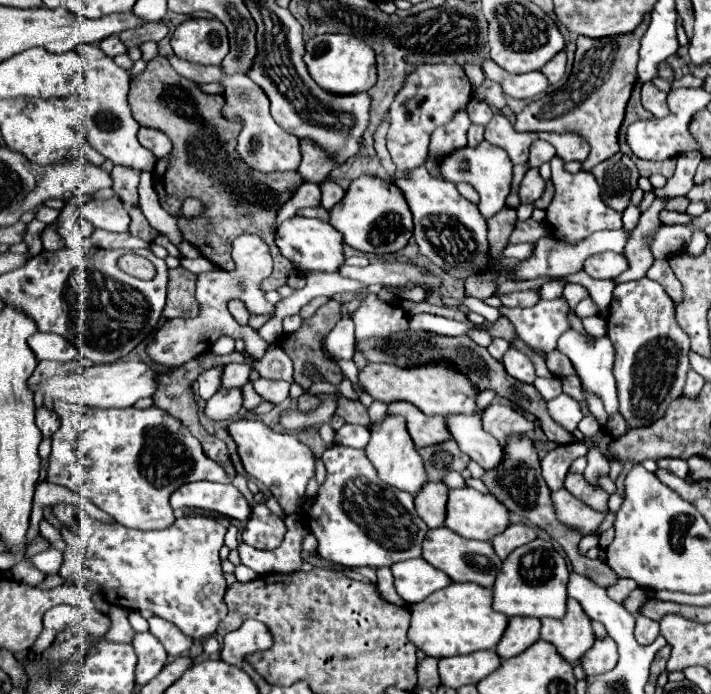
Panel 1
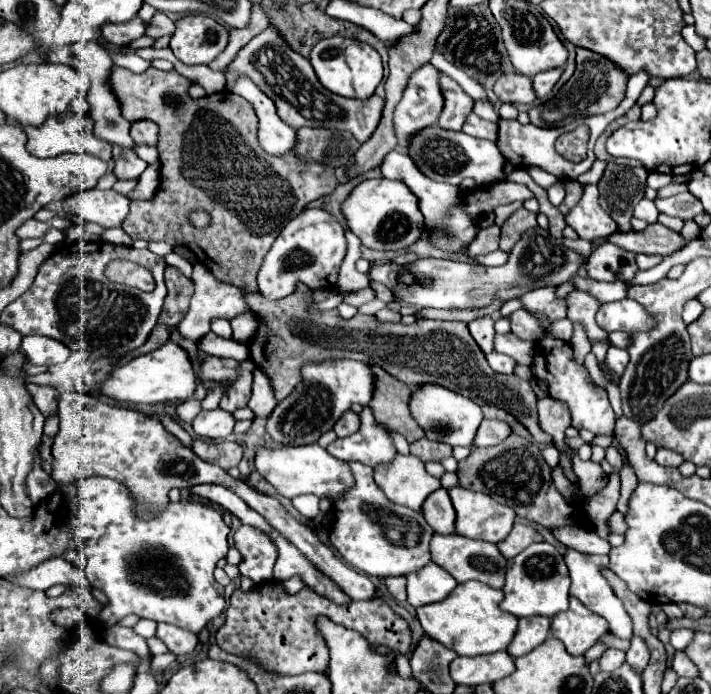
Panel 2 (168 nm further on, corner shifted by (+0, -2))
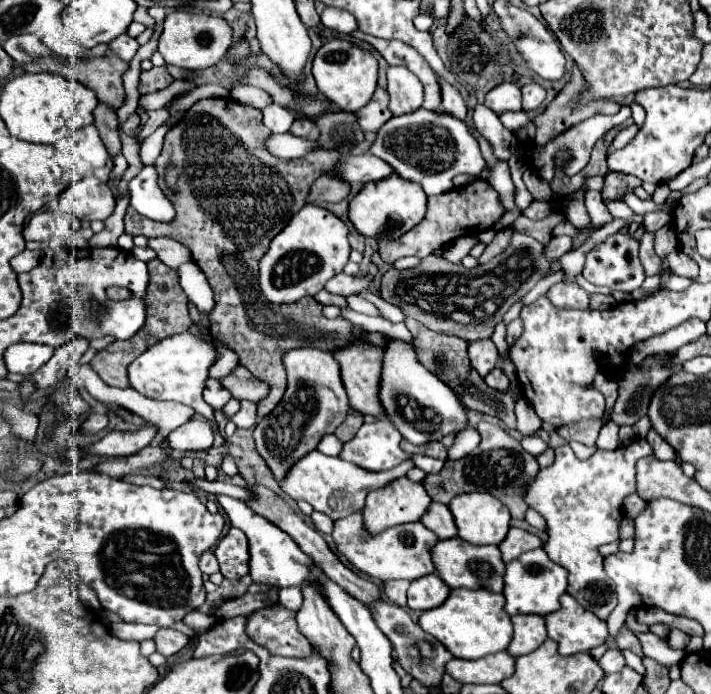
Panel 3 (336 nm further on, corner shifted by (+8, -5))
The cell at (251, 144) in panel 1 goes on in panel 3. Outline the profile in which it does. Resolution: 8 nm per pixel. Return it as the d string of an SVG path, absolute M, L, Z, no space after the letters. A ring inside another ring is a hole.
M270 103L268 107L264 107L264 125L272 133L286 133L290 129L292 121L294 121L294 115L288 109L284 109L276 103Z

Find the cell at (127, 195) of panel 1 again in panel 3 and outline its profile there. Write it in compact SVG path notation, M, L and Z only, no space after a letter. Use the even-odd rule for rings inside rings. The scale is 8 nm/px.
M98 105L94 109L94 127L98 129L100 139L106 145L112 161L120 155L120 137L118 137L116 125L118 125L116 113L108 113L108 109L104 109L104 105Z

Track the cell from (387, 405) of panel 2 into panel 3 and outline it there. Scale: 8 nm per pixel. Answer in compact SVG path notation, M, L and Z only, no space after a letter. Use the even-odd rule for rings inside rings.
M354 343L348 345L340 351L334 353L334 357L340 363L342 369L342 381L350 397L350 405L360 411L362 415L372 415L378 419L386 417L386 411L380 403L380 381L382 381L382 361L384 361L384 351L376 345L370 343Z

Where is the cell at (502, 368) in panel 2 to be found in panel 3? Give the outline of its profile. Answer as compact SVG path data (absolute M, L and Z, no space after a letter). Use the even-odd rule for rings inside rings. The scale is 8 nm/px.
M496 365L496 367L484 377L484 381L486 381L492 389L500 389L500 391L506 391L508 385L510 385L510 381L508 381L508 377L506 377L506 373L504 373L504 369L502 369L500 365Z

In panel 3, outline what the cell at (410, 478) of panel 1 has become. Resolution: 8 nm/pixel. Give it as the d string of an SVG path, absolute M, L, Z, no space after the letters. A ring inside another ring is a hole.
M398 477L382 489L374 489L366 497L364 523L370 533L380 533L392 525L420 521L432 499L422 483Z

